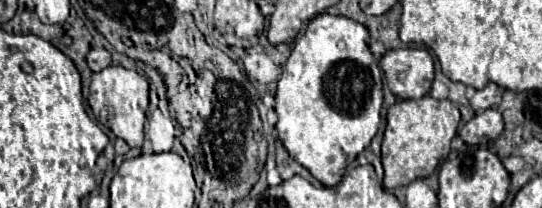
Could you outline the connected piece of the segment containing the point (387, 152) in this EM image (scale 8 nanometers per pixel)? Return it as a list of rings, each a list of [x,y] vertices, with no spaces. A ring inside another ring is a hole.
[[[428,94],[418,100],[400,100],[390,106],[382,140],[383,185],[396,188],[410,184],[416,178],[430,176],[440,160],[448,156],[450,142],[457,135],[460,120],[460,110],[454,102],[436,100]]]

